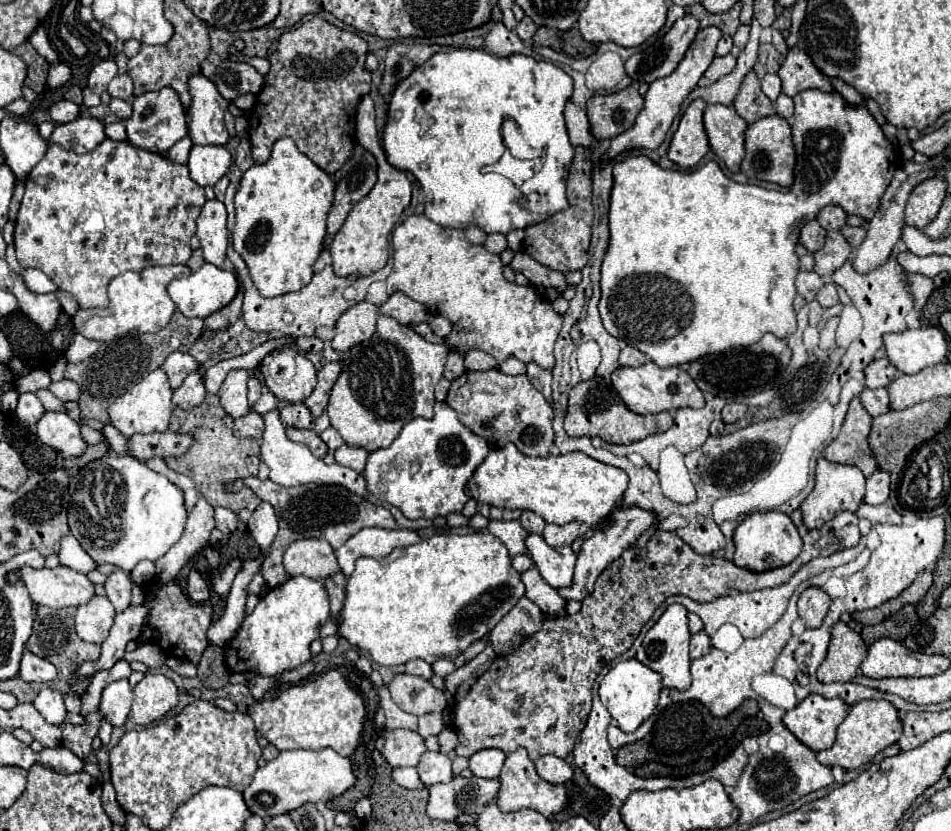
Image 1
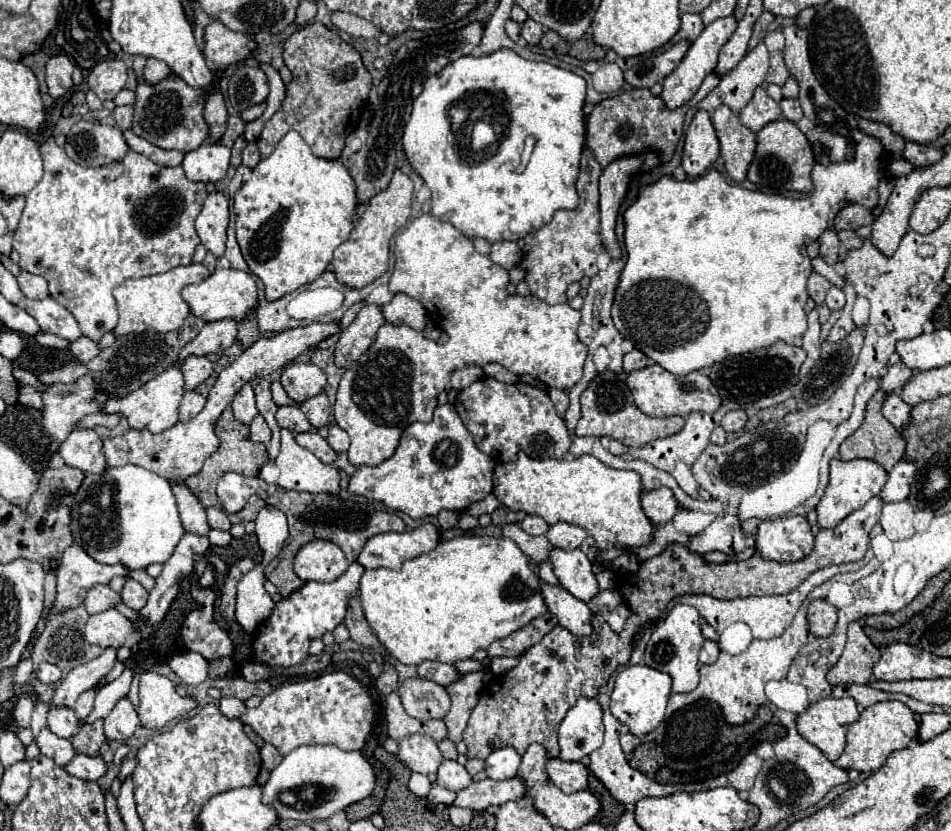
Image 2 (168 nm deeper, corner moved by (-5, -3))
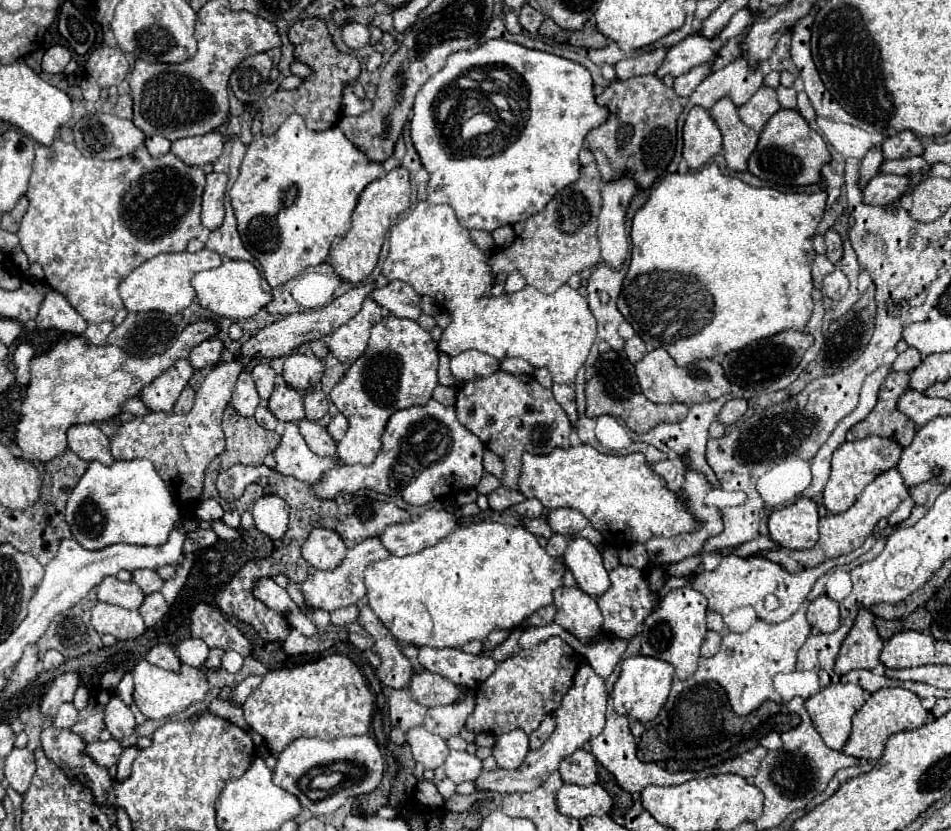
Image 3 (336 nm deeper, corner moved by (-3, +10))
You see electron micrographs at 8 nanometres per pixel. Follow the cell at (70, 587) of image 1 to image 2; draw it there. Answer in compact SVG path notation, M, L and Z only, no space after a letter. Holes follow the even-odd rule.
M93 585L87 595L85 595L85 609L89 615L95 615L95 613L101 613L109 607L115 607L115 603L119 603L119 595L115 591L111 591L107 585Z

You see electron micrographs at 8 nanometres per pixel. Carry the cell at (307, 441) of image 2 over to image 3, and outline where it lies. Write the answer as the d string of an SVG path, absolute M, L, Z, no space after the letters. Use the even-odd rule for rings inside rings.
M301 420L299 430L307 442L307 446L317 454L317 456L335 456L335 440L329 436L327 428L319 426L313 420Z

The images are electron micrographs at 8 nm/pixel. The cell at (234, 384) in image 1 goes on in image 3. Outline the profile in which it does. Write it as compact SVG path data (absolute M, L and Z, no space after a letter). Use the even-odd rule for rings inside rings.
M241 372L233 390L233 400L231 406L237 410L237 414L241 416L253 416L255 408L259 406L259 394L255 388L255 382L251 378L249 372Z

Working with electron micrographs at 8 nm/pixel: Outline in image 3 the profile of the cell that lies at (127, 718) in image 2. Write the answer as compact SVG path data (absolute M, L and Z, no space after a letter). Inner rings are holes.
M111 698L111 702L105 708L105 726L107 730L117 738L129 738L135 732L135 718L133 712L121 702L121 698Z

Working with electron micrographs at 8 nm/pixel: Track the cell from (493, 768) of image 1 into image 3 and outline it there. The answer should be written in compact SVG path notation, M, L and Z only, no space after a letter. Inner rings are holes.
M513 730L509 734L497 736L497 744L493 746L493 756L499 768L517 770L529 752L529 736L523 730Z

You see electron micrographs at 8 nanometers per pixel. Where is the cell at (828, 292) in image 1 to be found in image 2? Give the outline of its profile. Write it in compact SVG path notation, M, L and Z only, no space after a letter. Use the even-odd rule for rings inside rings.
M831 287L831 289L827 291L825 305L827 305L831 311L843 309L843 305L845 305L845 295L843 295L843 291L841 291L841 289L837 289L837 287Z

